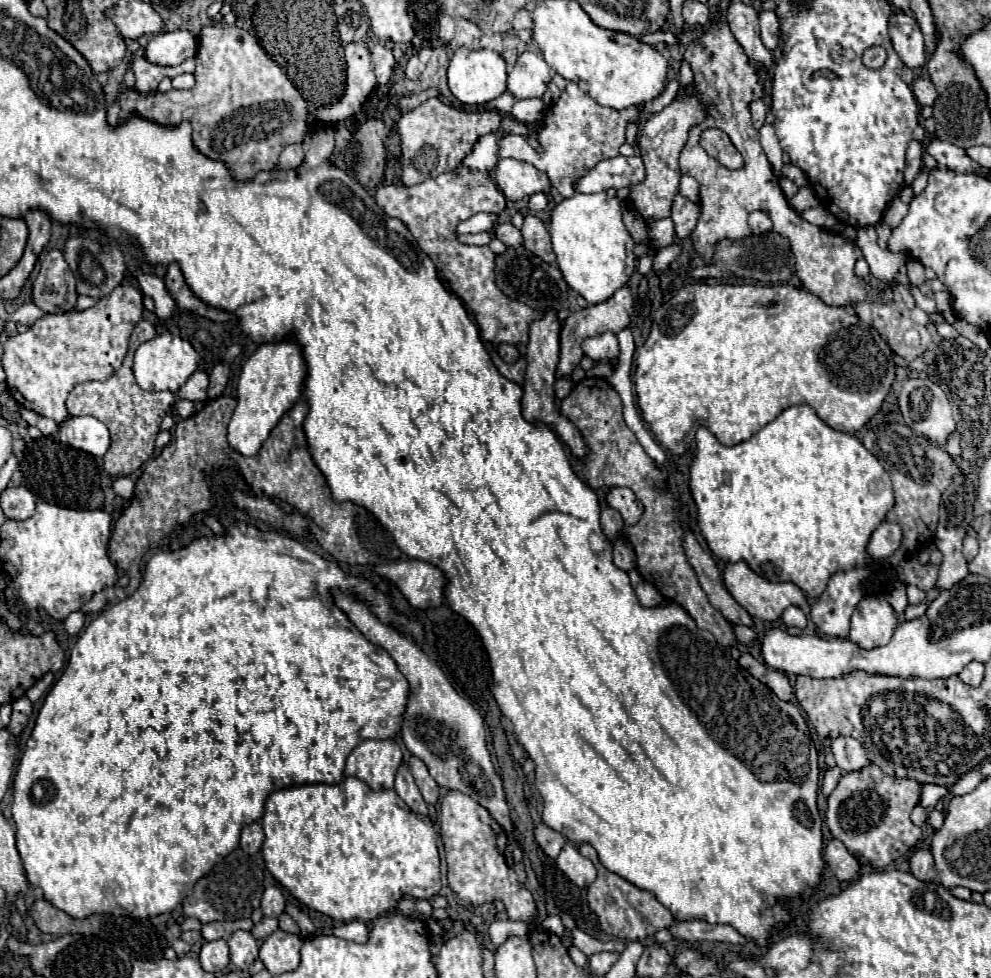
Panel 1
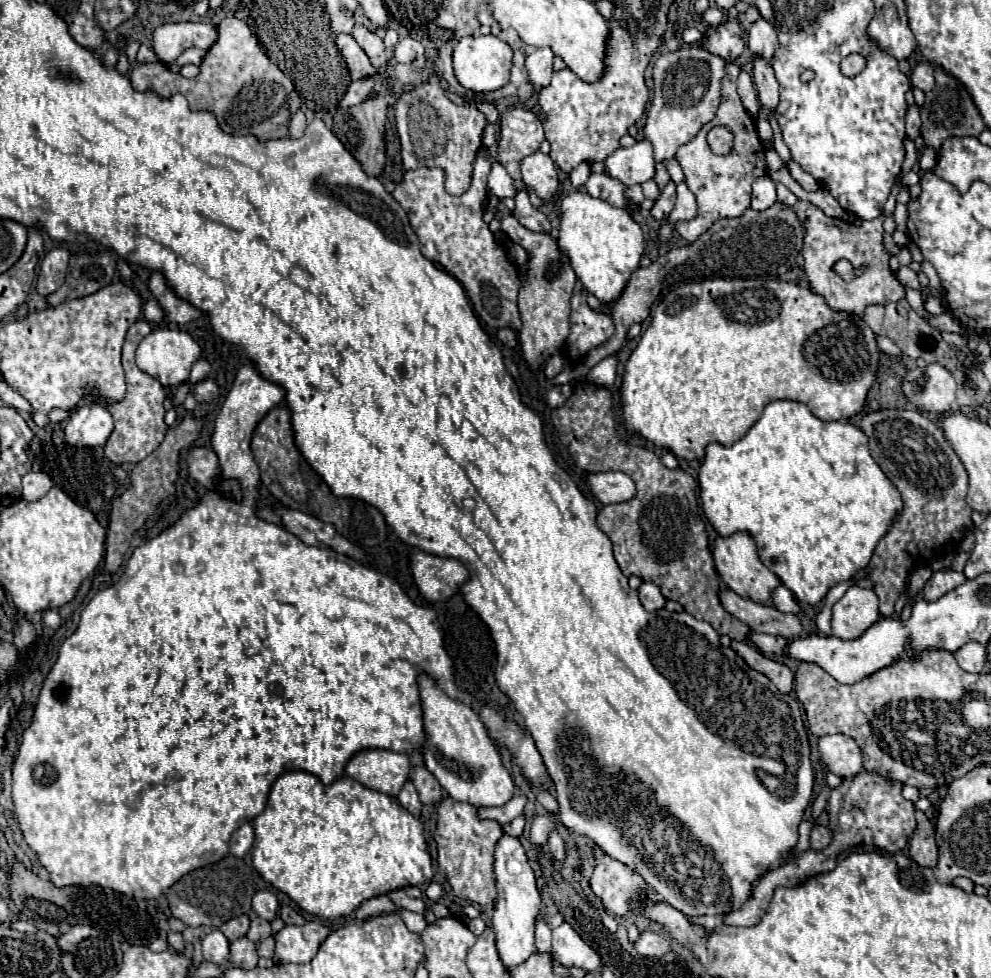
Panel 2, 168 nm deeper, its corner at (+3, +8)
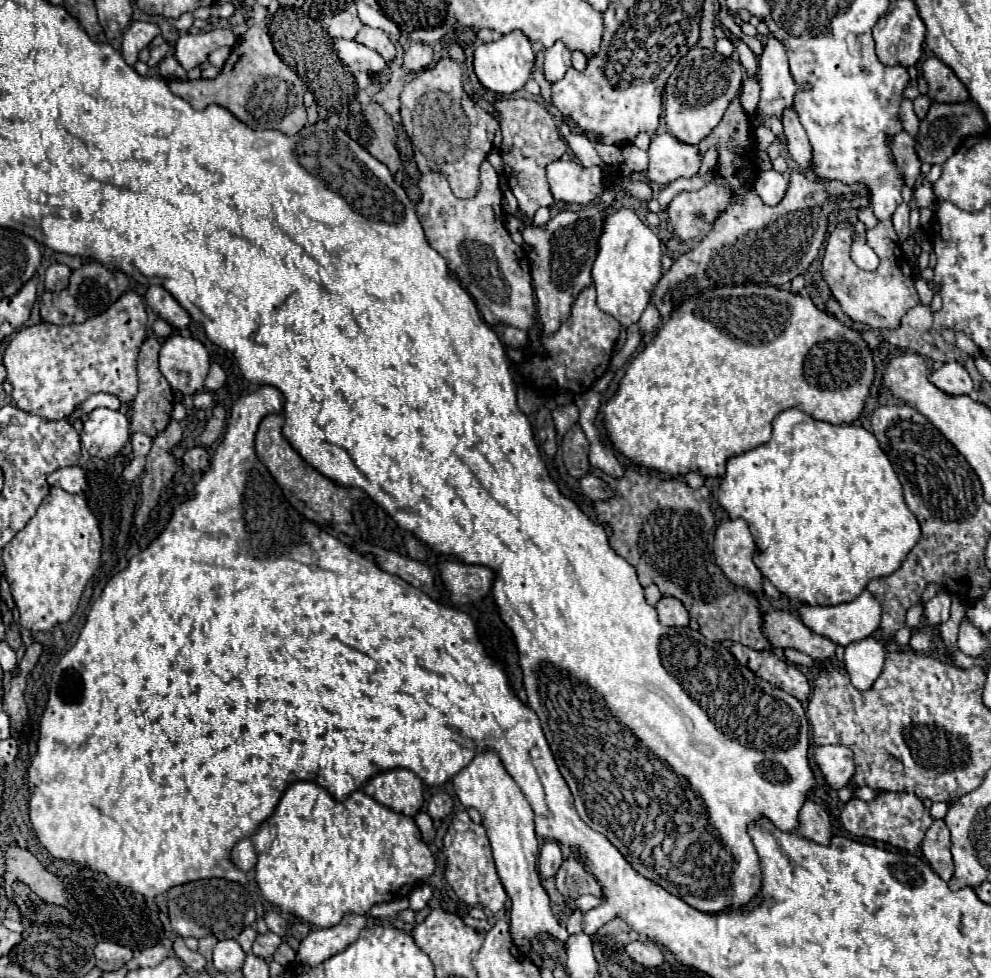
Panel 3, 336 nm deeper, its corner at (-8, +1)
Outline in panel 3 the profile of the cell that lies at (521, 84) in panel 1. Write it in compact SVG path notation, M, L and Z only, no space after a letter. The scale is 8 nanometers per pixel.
M555 42L545 50L545 78L555 84L571 66L571 50L563 42Z

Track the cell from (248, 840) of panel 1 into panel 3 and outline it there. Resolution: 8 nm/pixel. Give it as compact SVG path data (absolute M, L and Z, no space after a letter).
M239 840L233 850L231 850L231 862L235 864L235 868L247 872L255 866L255 860L257 860L257 854L253 850L253 844L251 840Z

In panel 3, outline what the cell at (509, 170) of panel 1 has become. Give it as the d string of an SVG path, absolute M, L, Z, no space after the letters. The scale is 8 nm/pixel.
M557 160L547 166L547 180L555 200L569 204L589 204L607 186L609 174L603 166L581 166L575 160Z

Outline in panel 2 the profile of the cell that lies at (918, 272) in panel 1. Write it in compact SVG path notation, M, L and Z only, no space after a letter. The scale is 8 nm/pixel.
M900 267L900 269L898 269L898 279L900 279L904 285L912 287L912 289L920 289L920 285L918 285L918 275L916 275L916 271L912 271L910 267Z

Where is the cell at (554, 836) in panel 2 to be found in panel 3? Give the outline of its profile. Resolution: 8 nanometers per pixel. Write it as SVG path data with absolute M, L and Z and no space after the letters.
M573 856L561 864L555 880L557 880L557 890L567 898L575 900L583 894L593 894L597 898L603 898L603 890L595 880L595 876Z

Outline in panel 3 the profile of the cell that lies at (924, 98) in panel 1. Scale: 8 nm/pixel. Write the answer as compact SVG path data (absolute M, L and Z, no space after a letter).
M931 56L923 62L923 78L929 84L927 96L939 104L955 104L969 100L969 92L955 72L945 66L939 58Z

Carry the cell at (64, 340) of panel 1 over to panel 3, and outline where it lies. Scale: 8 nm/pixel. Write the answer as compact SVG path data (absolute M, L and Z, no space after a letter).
M133 290L111 304L103 316L89 318L83 324L53 326L39 322L21 328L3 354L15 406L47 420L61 420L85 402L85 394L107 392L119 396L123 404L131 404L137 392L137 354L145 332L145 304Z

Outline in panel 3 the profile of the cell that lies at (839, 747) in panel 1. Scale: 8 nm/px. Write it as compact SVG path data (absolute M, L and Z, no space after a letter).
M835 744L835 746L817 746L813 754L821 774L825 776L827 784L833 790L839 790L847 786L849 778L853 776L855 762L853 762L853 752L847 746Z

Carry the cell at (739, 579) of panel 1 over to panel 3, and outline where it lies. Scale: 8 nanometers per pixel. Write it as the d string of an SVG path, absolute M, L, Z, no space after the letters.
M725 518L717 524L713 554L719 568L733 584L761 594L761 572L753 564L755 540L743 518Z

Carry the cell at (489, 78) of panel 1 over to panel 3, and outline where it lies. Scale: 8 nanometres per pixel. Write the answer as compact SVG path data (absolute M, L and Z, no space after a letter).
M513 30L495 42L479 44L475 50L475 74L479 82L497 94L511 94L521 90L531 76L533 64L535 64L535 52L531 48L529 38L521 30Z

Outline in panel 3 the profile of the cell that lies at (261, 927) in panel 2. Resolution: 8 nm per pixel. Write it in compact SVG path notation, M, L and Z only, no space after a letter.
M267 932L267 934L259 934L255 944L253 944L253 954L259 956L259 958L271 958L273 952L279 948L281 944L281 938L275 936L273 932Z

